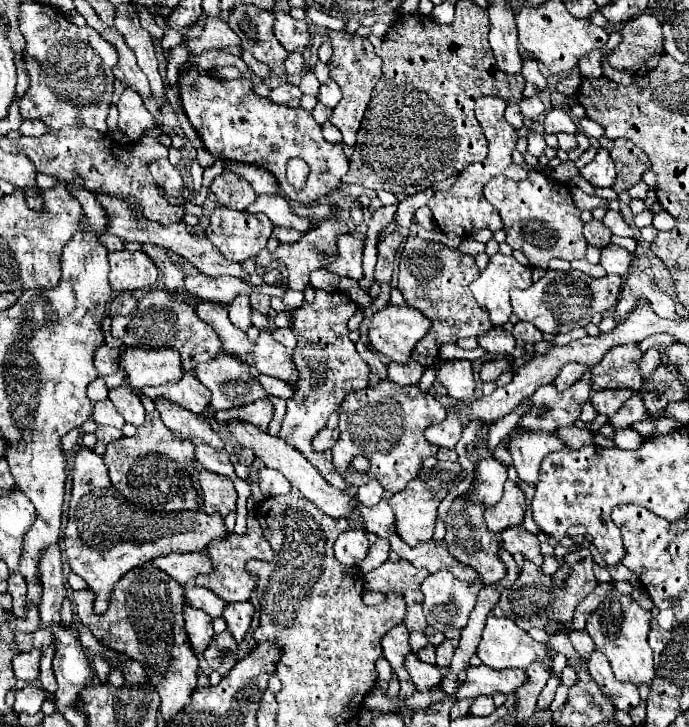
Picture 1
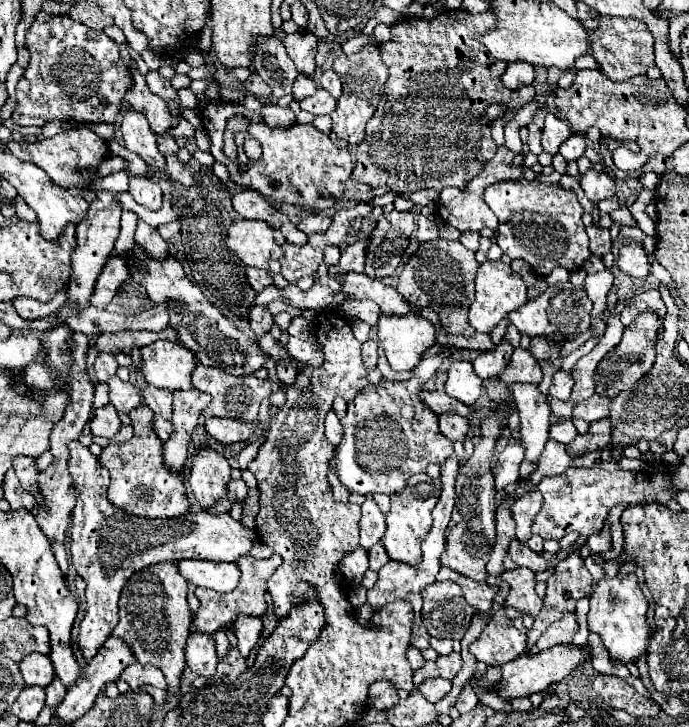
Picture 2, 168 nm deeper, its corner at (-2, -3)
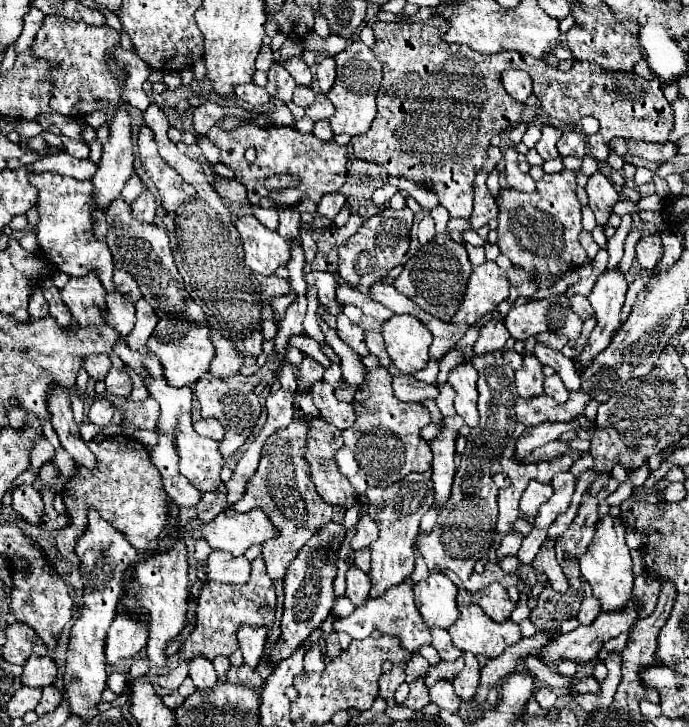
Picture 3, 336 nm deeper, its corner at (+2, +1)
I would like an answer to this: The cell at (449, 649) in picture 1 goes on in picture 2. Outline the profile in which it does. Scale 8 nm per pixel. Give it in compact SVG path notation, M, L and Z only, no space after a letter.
M452 653L452 655L448 655L448 657L438 657L438 659L436 659L436 665L438 665L440 677L444 677L444 679L454 679L456 673L462 669L460 653Z

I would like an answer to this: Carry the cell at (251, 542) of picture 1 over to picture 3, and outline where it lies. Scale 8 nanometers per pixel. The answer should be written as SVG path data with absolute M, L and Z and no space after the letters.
M256 557L252 561L252 575L250 575L248 583L244 583L244 585L206 582L198 597L196 627L182 645L186 659L190 661L198 653L202 653L208 659L214 659L216 655L230 657L238 649L238 641L236 641L238 625L250 623L250 625L270 627L274 621L274 611L276 611L276 593L274 593L274 585L272 585L270 577L266 573L262 557Z

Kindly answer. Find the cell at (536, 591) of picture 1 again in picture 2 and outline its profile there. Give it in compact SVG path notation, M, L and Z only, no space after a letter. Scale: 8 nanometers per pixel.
M518 567L512 571L504 571L500 575L502 581L508 583L510 591L506 597L506 605L518 609L520 613L530 613L532 617L536 617L542 609L542 599L536 595L534 591L534 573L530 569Z

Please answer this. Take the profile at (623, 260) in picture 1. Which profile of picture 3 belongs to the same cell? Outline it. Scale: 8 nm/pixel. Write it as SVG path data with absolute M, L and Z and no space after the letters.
M642 237L636 243L636 261L640 263L642 269L652 271L656 261L660 259L662 249L660 249L660 237Z

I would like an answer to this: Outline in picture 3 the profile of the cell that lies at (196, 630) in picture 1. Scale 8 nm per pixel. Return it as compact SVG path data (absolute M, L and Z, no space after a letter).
M196 655L194 659L190 659L188 665L190 665L190 679L194 681L198 691L212 689L218 683L212 661L208 661L204 655Z

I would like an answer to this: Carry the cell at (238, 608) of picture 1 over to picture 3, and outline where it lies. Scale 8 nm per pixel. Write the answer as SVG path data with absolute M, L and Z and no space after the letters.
M240 625L238 627L238 645L244 655L244 663L250 667L256 667L264 649L268 629L256 627L256 625Z

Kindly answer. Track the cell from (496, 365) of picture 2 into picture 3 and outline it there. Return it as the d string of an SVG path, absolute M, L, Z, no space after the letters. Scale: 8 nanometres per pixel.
M488 321L482 331L480 331L480 339L476 341L476 345L472 347L472 353L476 357L482 357L486 353L494 353L506 347L506 341L510 339L510 333L506 329L506 325L502 321Z

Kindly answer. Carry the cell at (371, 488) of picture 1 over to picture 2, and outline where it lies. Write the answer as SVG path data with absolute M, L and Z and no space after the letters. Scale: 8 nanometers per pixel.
M366 497L360 519L360 547L368 551L372 545L376 545L382 539L384 531L386 531L384 513L378 509L372 497Z

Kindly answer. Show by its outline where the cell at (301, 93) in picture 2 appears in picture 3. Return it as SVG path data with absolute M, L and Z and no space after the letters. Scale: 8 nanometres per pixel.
M296 87L294 89L294 103L296 105L300 105L300 107L308 107L308 105L312 105L312 101L314 101L314 97L316 97L316 93L312 91L312 87Z

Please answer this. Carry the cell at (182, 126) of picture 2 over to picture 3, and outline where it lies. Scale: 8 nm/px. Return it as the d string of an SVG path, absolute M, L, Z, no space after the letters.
M196 135L196 143L198 143L198 147L202 149L202 155L204 155L210 163L220 161L220 151L218 151L218 147L216 147L208 137L204 137L204 135Z

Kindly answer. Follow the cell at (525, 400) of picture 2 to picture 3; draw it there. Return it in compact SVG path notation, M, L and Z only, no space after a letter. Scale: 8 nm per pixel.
M524 355L524 367L516 371L516 389L524 399L544 395L544 373L542 365L532 355Z

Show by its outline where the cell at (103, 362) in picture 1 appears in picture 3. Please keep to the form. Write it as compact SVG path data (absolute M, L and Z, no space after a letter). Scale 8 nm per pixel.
M88 355L88 357L84 359L84 369L86 369L88 375L90 375L92 379L96 379L96 381L104 379L106 373L110 371L110 367L112 367L112 363L110 363L108 355Z

